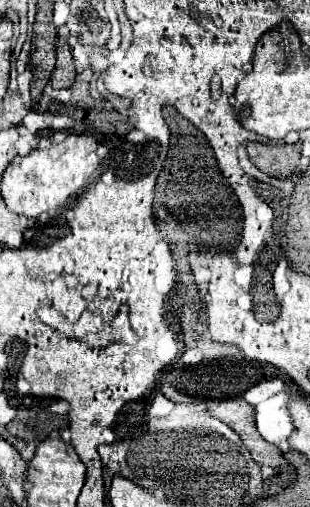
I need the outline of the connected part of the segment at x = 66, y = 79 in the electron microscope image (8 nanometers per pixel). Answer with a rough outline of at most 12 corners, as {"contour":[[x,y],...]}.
{"contour":[[66,37],[56,47],[56,67],[50,83],[56,89],[72,87],[76,69]]}

